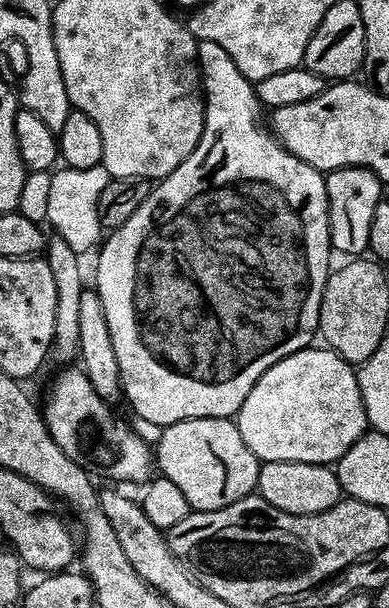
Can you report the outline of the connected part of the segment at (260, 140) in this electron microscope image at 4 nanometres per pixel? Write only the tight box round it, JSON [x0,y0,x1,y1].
[94,41,333,429]

